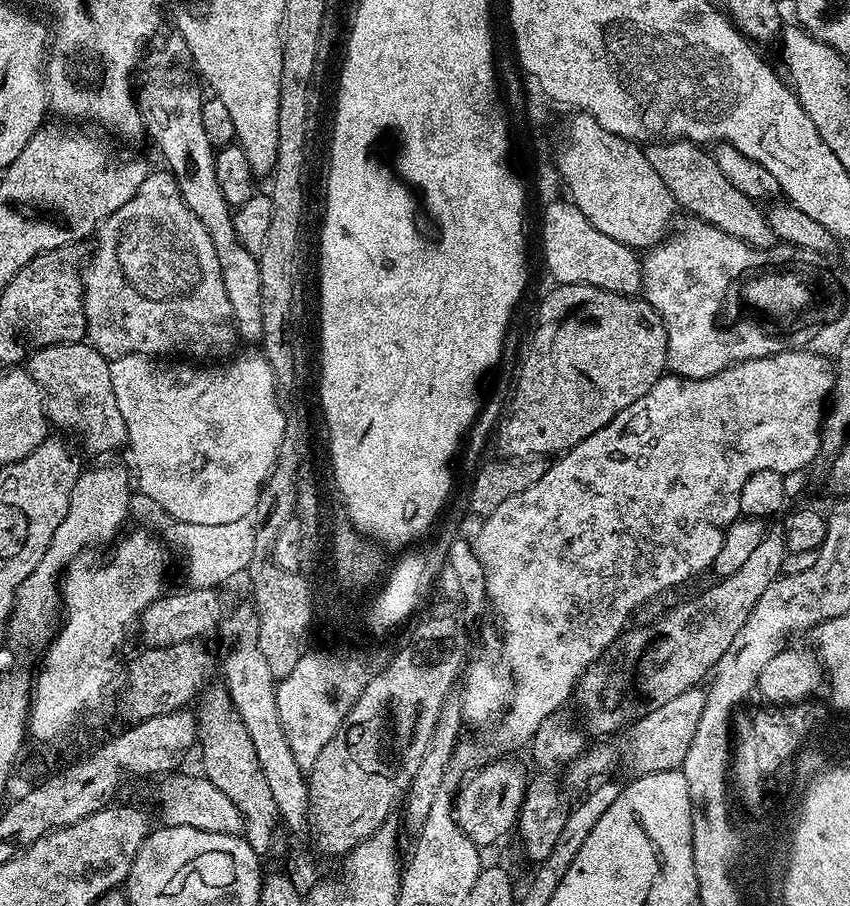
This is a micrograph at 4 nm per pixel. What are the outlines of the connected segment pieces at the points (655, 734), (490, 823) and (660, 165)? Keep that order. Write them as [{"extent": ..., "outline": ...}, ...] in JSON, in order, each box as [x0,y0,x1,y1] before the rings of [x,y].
[{"extent":[570,687,704,786],"outline":[[[699,687],[678,694],[678,698],[670,698],[666,706],[658,706],[658,710],[650,710],[623,733],[624,749],[620,749],[616,744],[596,742],[593,748],[591,745],[583,754],[576,756],[570,764],[573,782],[588,786],[601,778],[611,777],[612,771],[619,766],[620,759],[624,759],[625,766],[633,768],[633,773],[636,774],[677,771],[684,763],[686,750],[690,750],[690,742],[694,738],[694,730],[698,726],[703,705],[704,698]]]},{"extent":[454,758,529,846],"outline":[[[512,758],[496,759],[500,760],[486,765],[484,769],[481,767],[475,774],[469,775],[465,779],[469,780],[459,785],[454,796],[454,811],[458,826],[464,831],[466,838],[470,838],[470,842],[474,842],[477,846],[492,844],[517,827],[524,792],[529,784],[529,773],[524,773],[522,765],[515,764]]]},{"extent":[646,139,778,250],"outline":[[[686,139],[652,142],[647,145],[646,151],[650,166],[654,166],[658,178],[666,182],[666,190],[670,190],[677,205],[692,215],[689,217],[744,240],[753,248],[767,250],[777,243],[778,237],[770,230],[767,215],[762,211],[761,205],[742,194],[742,190],[735,188],[730,178],[718,170],[718,162],[711,151]]]}]

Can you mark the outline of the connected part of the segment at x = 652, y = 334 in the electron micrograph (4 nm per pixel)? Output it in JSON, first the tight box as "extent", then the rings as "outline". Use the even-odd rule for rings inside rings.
{"extent":[494,284,668,460],"outline":[[[556,284],[540,300],[536,308],[536,325],[532,328],[532,337],[528,340],[528,349],[524,352],[524,361],[520,364],[520,373],[514,376],[514,387],[510,392],[510,399],[506,404],[506,411],[500,416],[494,429],[494,444],[501,457],[527,460],[529,458],[552,458],[557,454],[568,452],[576,444],[580,444],[590,434],[602,430],[617,416],[630,402],[638,402],[654,382],[658,382],[665,375],[668,368],[668,335],[664,329],[662,318],[649,305],[647,300],[637,298],[635,295],[623,296],[610,290],[602,290],[598,286],[586,286],[585,284]]]}

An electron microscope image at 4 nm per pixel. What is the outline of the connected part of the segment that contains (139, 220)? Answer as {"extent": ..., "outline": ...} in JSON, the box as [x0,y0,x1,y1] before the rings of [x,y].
{"extent":[82,170,238,362],"outline":[[[167,170],[149,171],[148,177],[142,182],[142,186],[114,214],[110,214],[94,233],[96,249],[92,252],[92,261],[87,261],[82,272],[84,282],[84,317],[88,323],[86,333],[87,343],[98,349],[103,356],[115,358],[126,354],[142,354],[153,358],[167,357],[167,352],[177,352],[177,357],[191,358],[196,362],[216,362],[221,358],[228,358],[233,355],[232,347],[238,344],[238,333],[236,331],[236,319],[232,317],[230,298],[226,298],[226,286],[222,282],[222,270],[218,266],[218,254],[214,250],[214,242],[210,242],[210,234],[206,234],[206,226],[202,226],[199,218],[189,210],[182,194],[176,185],[176,179]]]}

